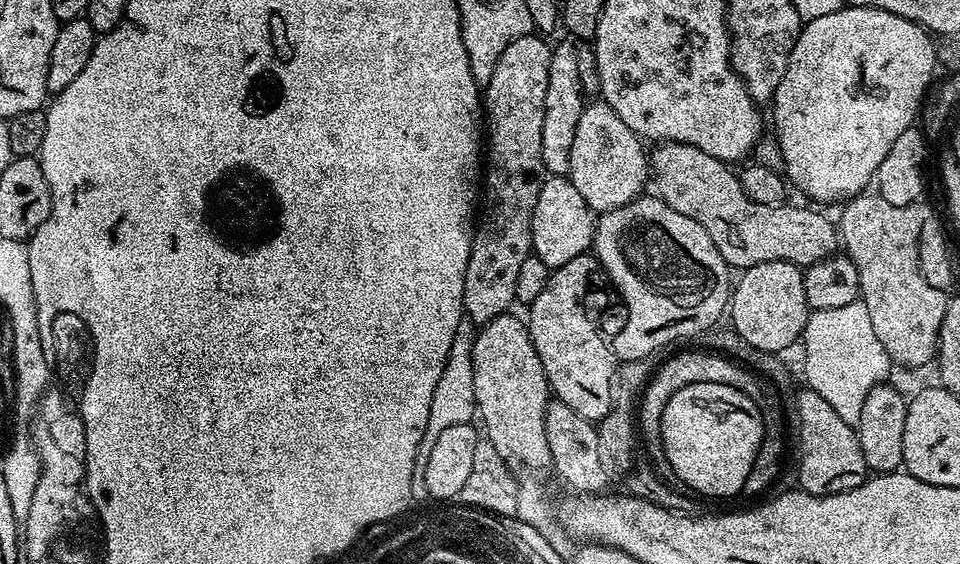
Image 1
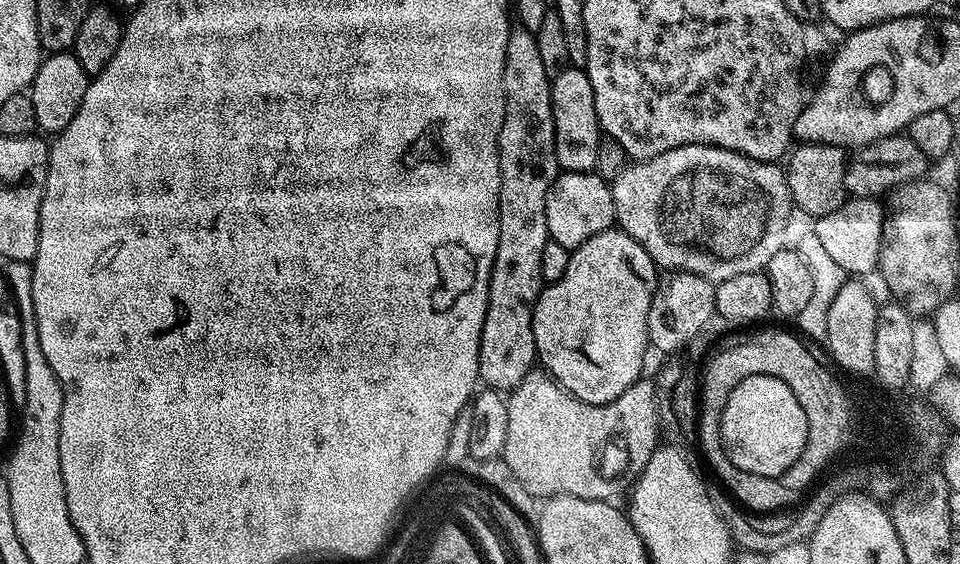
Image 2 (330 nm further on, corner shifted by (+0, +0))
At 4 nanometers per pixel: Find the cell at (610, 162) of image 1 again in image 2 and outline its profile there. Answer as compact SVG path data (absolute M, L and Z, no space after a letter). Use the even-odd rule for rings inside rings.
M709 144L678 146L674 150L666 150L666 154L658 154L649 160L637 160L629 163L618 174L616 180L611 181L610 187L616 207L616 224L619 231L630 234L630 238L634 238L634 242L642 245L646 254L650 254L650 258L656 263L657 269L667 270L669 273L689 272L690 274L698 274L702 278L713 282L738 278L738 274L764 272L768 267L770 258L774 258L774 254L778 254L778 250L785 247L784 231L788 228L788 215L794 212L788 178L785 169L779 163L755 160L749 156L743 156L737 152L731 152L725 148L710 146Z

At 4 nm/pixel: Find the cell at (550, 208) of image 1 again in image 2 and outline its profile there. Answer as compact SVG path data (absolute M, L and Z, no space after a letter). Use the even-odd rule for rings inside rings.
M561 171L546 198L546 226L551 240L569 250L582 246L590 238L609 231L616 224L616 207L609 181L595 171Z

